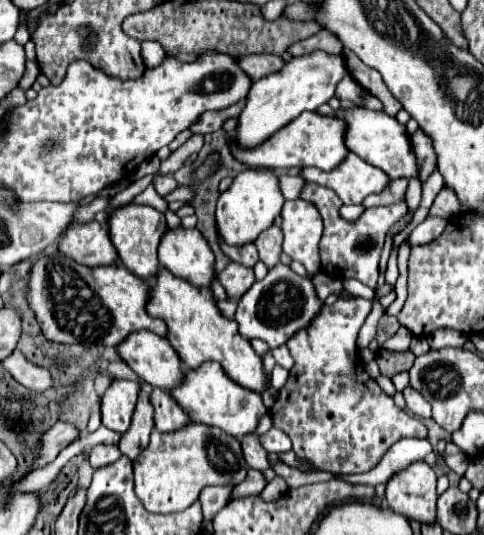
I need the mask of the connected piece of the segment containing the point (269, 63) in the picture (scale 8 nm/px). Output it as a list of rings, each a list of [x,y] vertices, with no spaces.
[[[247,55],[247,57],[239,57],[237,59],[239,67],[243,73],[247,73],[247,77],[255,83],[257,79],[263,79],[263,75],[271,75],[275,71],[279,71],[285,61],[277,55]]]

